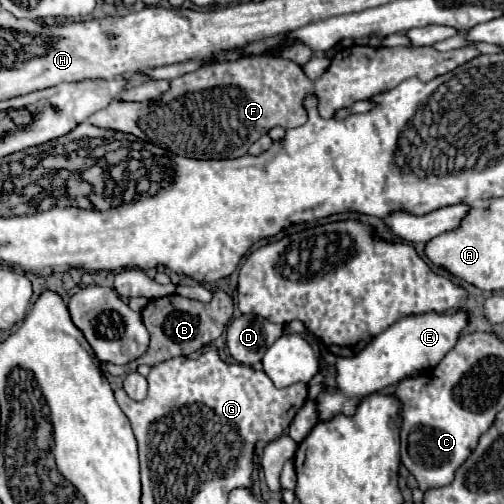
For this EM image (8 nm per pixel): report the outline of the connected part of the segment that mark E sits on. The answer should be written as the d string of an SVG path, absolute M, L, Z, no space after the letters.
M459 309L455 313L423 313L413 317L403 317L395 325L391 325L387 331L377 335L359 355L355 357L337 357L337 393L323 391L317 397L317 409L319 409L319 421L331 419L339 413L353 415L359 399L363 395L375 393L383 387L397 385L405 377L415 377L417 373L425 369L433 369L433 365L439 365L441 357L457 345L463 329L469 325L467 311Z

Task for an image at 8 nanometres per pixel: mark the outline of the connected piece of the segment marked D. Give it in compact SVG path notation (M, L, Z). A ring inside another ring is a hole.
M241 315L227 327L227 349L237 363L259 367L261 357L281 335L283 325L257 315Z

